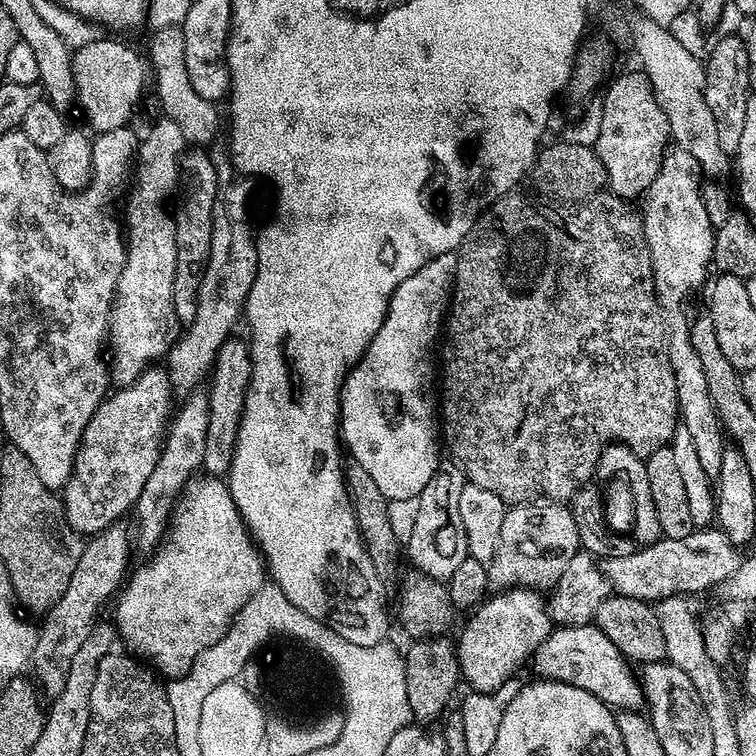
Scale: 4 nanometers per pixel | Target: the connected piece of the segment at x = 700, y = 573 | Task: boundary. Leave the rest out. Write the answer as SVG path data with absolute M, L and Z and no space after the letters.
M719 527L694 530L686 538L670 540L661 538L647 546L637 547L634 554L609 555L603 561L604 577L608 579L611 591L618 596L659 602L667 596L679 596L688 592L704 592L723 584L742 563L737 545L725 538Z

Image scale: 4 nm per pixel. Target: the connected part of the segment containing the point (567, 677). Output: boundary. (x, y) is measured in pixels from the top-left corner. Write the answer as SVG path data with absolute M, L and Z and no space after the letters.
M593 623L578 627L555 627L535 652L533 666L536 672L534 674L541 679L564 681L578 686L617 711L641 711L645 707L643 685L639 677L634 676L628 658Z

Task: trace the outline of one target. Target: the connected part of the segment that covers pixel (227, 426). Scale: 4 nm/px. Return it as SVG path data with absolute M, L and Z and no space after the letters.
M229 338L222 342L212 366L210 379L206 384L208 393L208 433L206 434L206 454L203 471L209 476L227 477L232 459L236 435L240 429L240 419L244 413L246 394L252 377L252 354L243 339Z

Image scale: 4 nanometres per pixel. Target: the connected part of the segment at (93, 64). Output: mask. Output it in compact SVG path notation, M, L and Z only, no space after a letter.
M91 40L86 46L75 49L72 73L76 87L75 103L80 104L93 133L109 132L129 127L132 115L144 96L144 87L150 84L150 64L142 55L135 56L118 40Z

